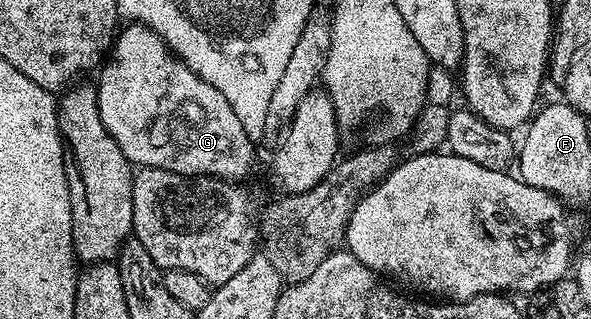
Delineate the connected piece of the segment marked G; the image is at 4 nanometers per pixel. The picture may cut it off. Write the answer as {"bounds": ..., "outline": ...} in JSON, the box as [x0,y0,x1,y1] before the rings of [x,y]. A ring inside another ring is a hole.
{"bounds":[96,24,255,180],"outline":[[[126,24],[123,30],[121,27],[120,33],[115,37],[112,49],[109,51],[101,70],[102,75],[99,76],[98,82],[96,81],[100,120],[104,120],[104,128],[108,128],[108,132],[114,137],[116,144],[120,144],[120,152],[124,152],[126,159],[135,167],[155,166],[161,170],[176,172],[177,174],[209,174],[212,178],[227,180],[242,180],[242,177],[253,168],[255,143],[244,132],[244,128],[240,124],[240,116],[236,116],[236,112],[232,112],[232,104],[228,104],[228,100],[224,100],[224,96],[219,90],[212,88],[212,84],[208,84],[208,80],[196,76],[196,72],[192,72],[192,68],[184,65],[182,59],[166,45],[165,40],[156,32],[149,30],[147,26]]]}

